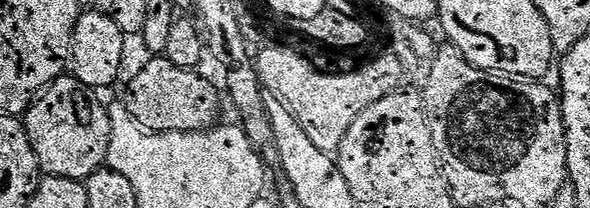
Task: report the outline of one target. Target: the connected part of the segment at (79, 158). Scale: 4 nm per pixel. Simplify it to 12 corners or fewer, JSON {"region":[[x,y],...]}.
{"region":[[75,77],[48,86],[24,130],[47,176],[105,168],[105,102]]}

